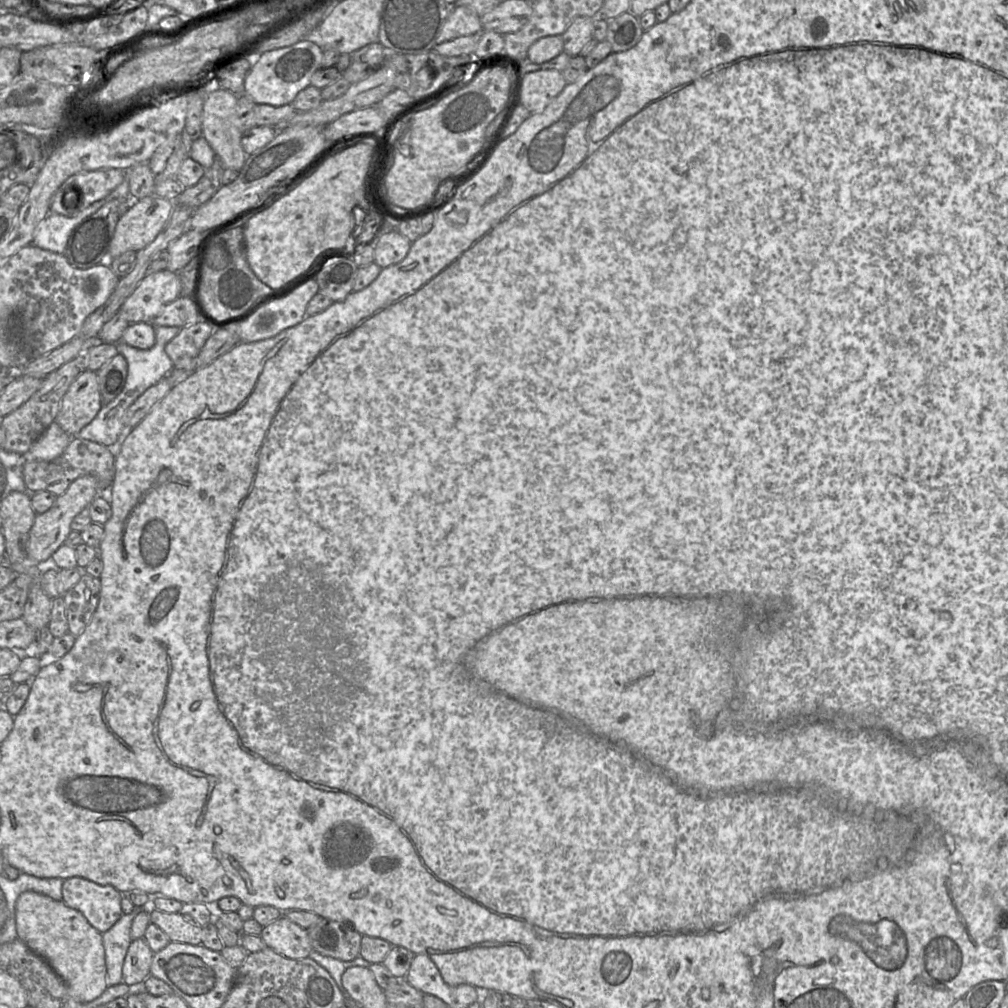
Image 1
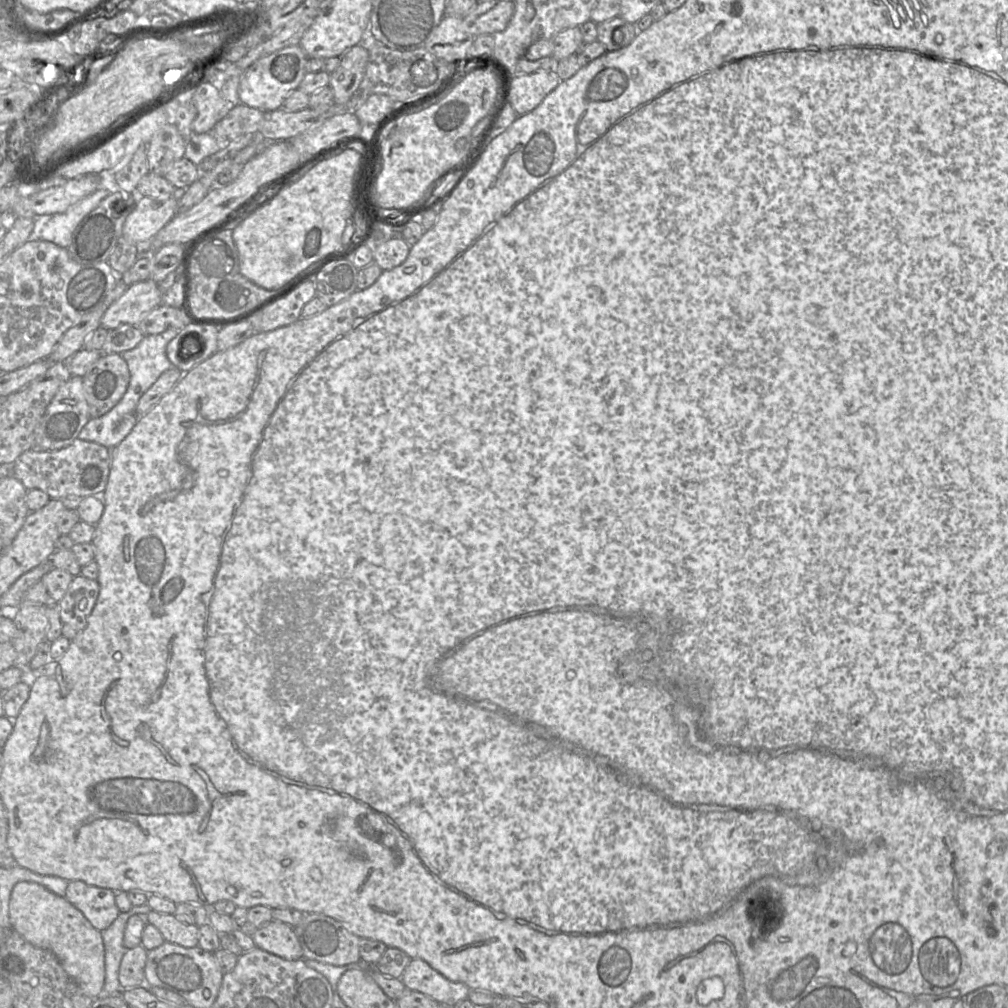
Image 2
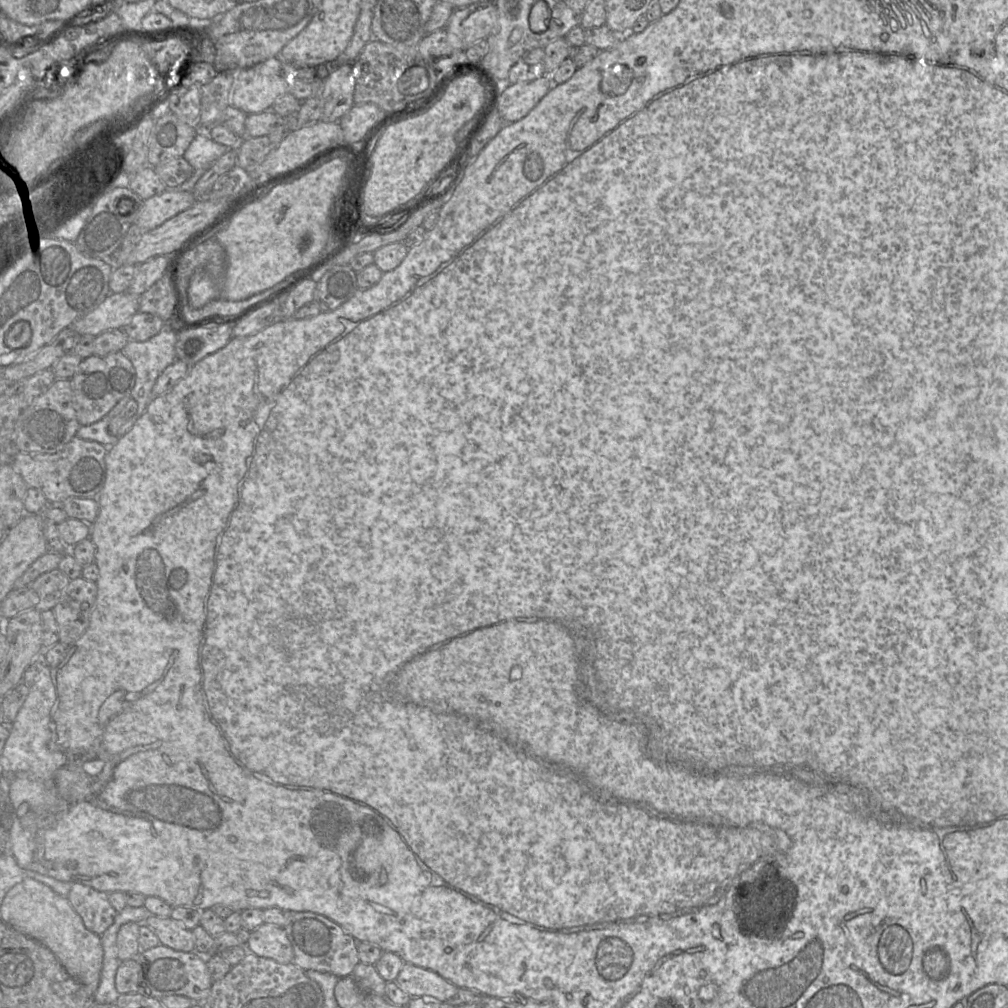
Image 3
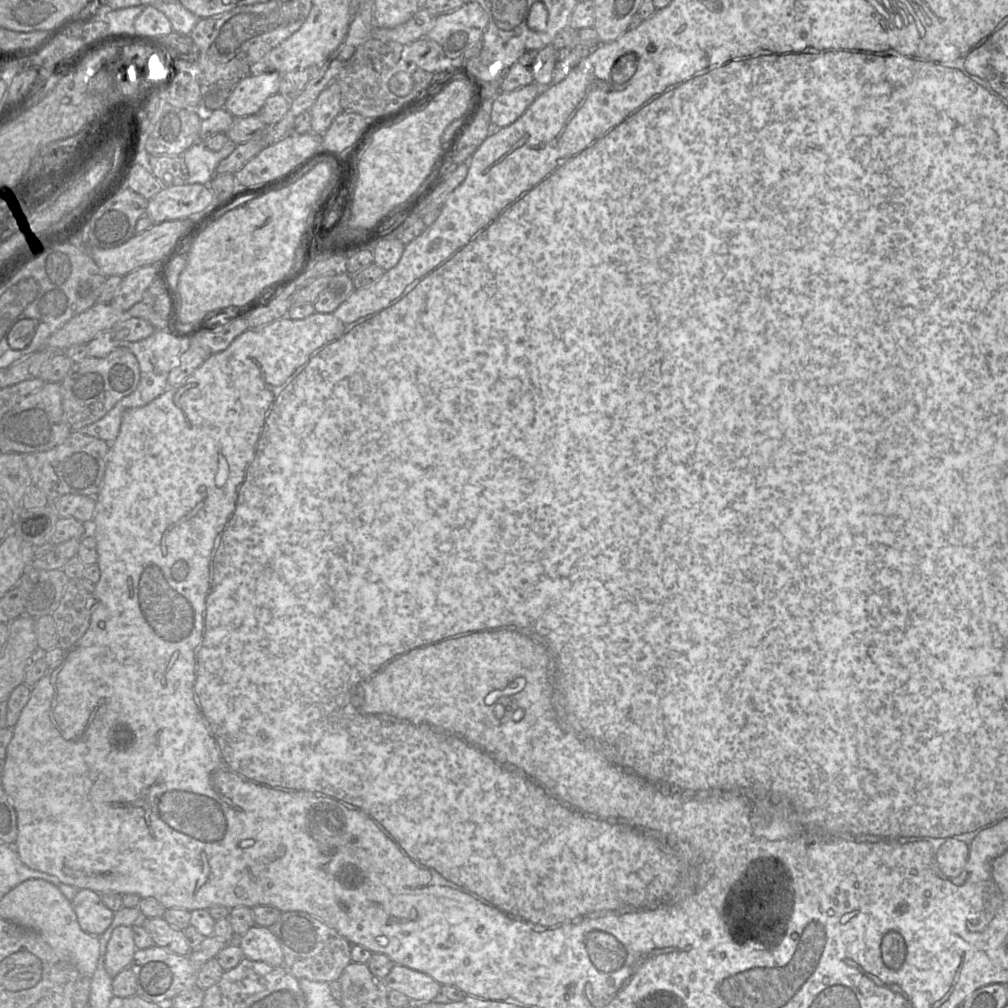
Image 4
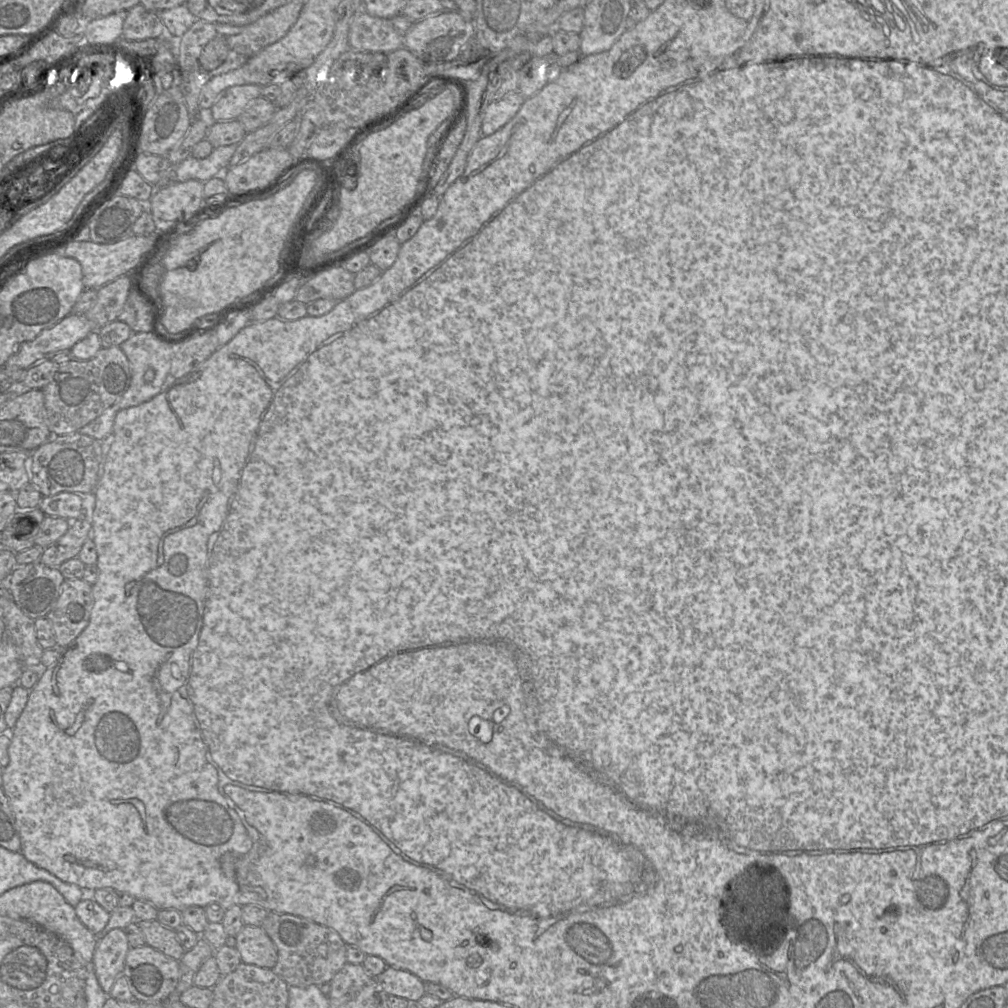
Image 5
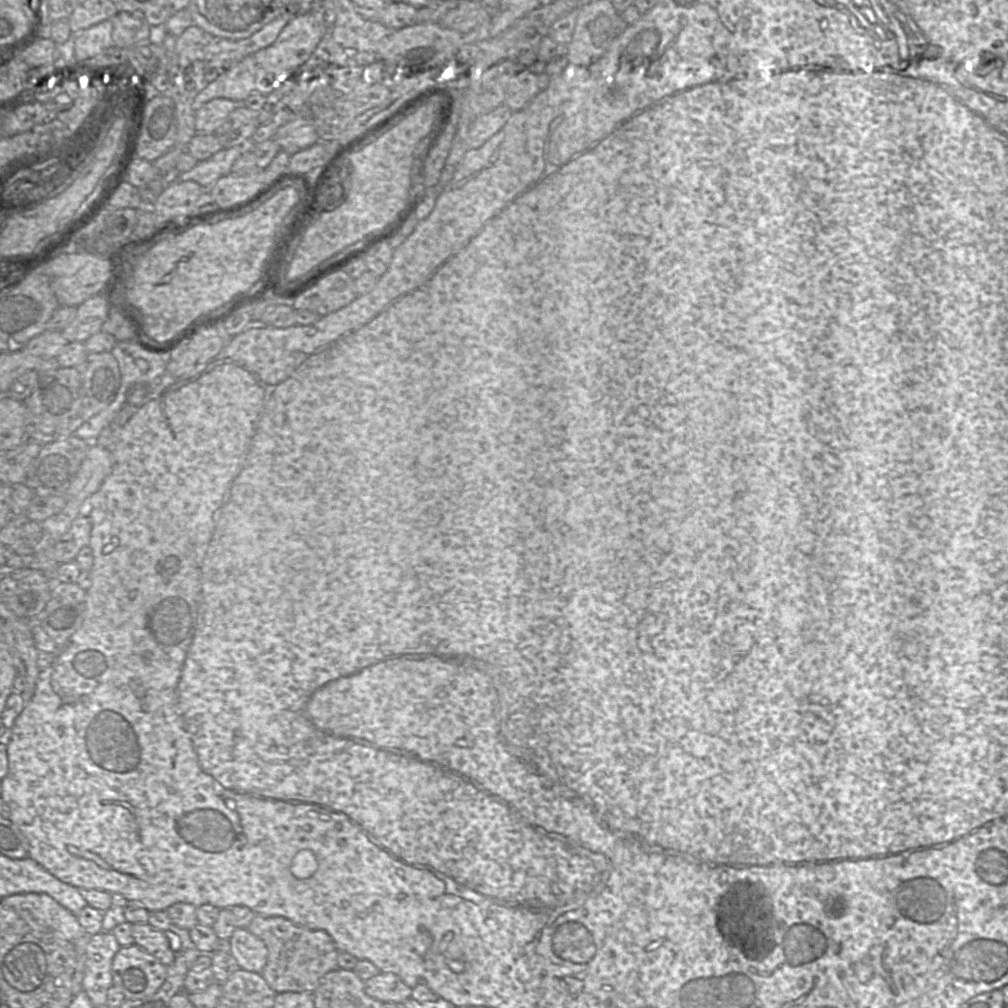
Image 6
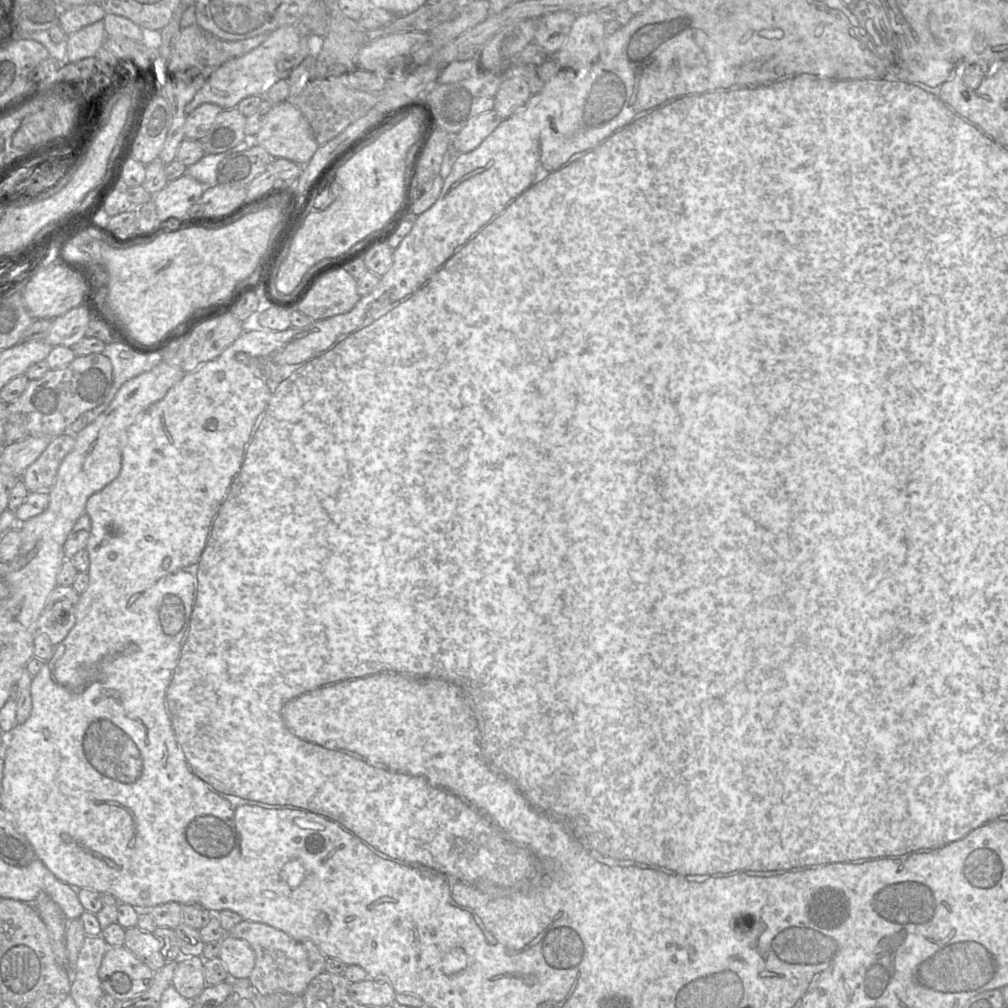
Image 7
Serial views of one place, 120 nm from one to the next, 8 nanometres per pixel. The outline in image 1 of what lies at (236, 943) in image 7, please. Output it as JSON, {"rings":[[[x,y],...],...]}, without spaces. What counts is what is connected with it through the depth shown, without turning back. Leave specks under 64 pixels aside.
{"rings":[[[284,915],[263,927],[260,937],[268,948],[290,959],[307,958],[313,949],[307,929]]]}

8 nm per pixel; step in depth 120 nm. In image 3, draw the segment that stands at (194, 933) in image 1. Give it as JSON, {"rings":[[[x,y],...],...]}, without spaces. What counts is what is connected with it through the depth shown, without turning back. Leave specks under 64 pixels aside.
{"rings":[[[149,915],[144,924],[157,935],[162,945],[182,952],[193,952],[195,950],[193,932],[171,917]]]}

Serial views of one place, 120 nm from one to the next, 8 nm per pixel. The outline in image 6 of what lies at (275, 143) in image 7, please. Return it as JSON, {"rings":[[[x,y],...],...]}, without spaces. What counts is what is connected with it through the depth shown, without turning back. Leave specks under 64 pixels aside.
{"rings":[[[298,116],[280,126],[272,139],[280,146],[280,150],[293,155],[320,141],[314,125],[304,116]]]}

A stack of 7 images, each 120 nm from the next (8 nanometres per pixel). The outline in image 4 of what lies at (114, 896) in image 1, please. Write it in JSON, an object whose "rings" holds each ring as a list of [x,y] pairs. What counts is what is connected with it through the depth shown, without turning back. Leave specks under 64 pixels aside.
{"rings":[[[79,889],[71,903],[81,929],[93,936],[100,937],[114,919],[115,912],[92,890]]]}

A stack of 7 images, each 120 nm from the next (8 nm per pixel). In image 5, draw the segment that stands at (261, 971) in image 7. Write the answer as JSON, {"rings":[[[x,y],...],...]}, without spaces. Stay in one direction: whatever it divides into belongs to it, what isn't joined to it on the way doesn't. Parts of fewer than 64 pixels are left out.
{"rings":[[[269,912],[261,927],[277,948],[278,960],[273,972],[289,986],[324,986],[347,963],[347,944],[332,928],[291,914]]]}

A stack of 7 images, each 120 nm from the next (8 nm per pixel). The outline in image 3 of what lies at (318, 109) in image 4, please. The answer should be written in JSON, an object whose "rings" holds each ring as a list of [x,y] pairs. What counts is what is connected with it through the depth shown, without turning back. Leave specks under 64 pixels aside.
{"rings":[[[352,63],[332,68],[319,93],[322,98],[321,120],[338,122],[351,109],[355,84]]]}

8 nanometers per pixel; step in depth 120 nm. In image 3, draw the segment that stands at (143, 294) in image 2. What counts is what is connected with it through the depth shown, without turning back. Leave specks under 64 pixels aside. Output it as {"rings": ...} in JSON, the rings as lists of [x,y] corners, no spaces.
{"rings":[[[126,291],[110,293],[94,310],[73,321],[68,328],[79,335],[92,336],[121,329],[139,312],[139,297]]]}

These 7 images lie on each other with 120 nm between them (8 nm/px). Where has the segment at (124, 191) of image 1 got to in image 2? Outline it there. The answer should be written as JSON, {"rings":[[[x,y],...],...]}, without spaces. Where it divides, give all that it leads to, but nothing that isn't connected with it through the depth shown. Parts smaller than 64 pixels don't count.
{"rings":[[[97,189],[71,205],[65,212],[52,215],[46,223],[42,224],[40,239],[67,248],[71,244],[72,234],[78,224],[109,194],[106,189]]]}

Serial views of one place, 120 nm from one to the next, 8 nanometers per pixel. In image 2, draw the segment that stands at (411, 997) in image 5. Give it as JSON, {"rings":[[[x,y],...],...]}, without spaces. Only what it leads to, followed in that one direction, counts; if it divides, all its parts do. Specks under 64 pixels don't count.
{"rings":[[[419,958],[410,959],[401,980],[409,990],[421,992],[437,1003],[449,1007],[454,1007],[468,998],[470,991],[464,983],[450,981]]]}

